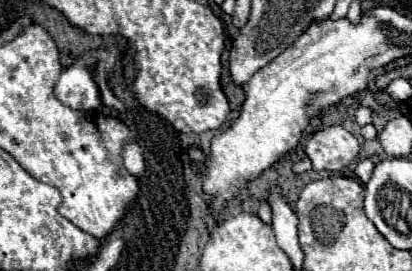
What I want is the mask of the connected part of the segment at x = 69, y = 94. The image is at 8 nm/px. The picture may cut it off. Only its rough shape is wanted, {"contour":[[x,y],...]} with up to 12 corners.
{"contour":[[95,59],[65,69],[53,95],[75,111],[101,105],[93,83]]}

